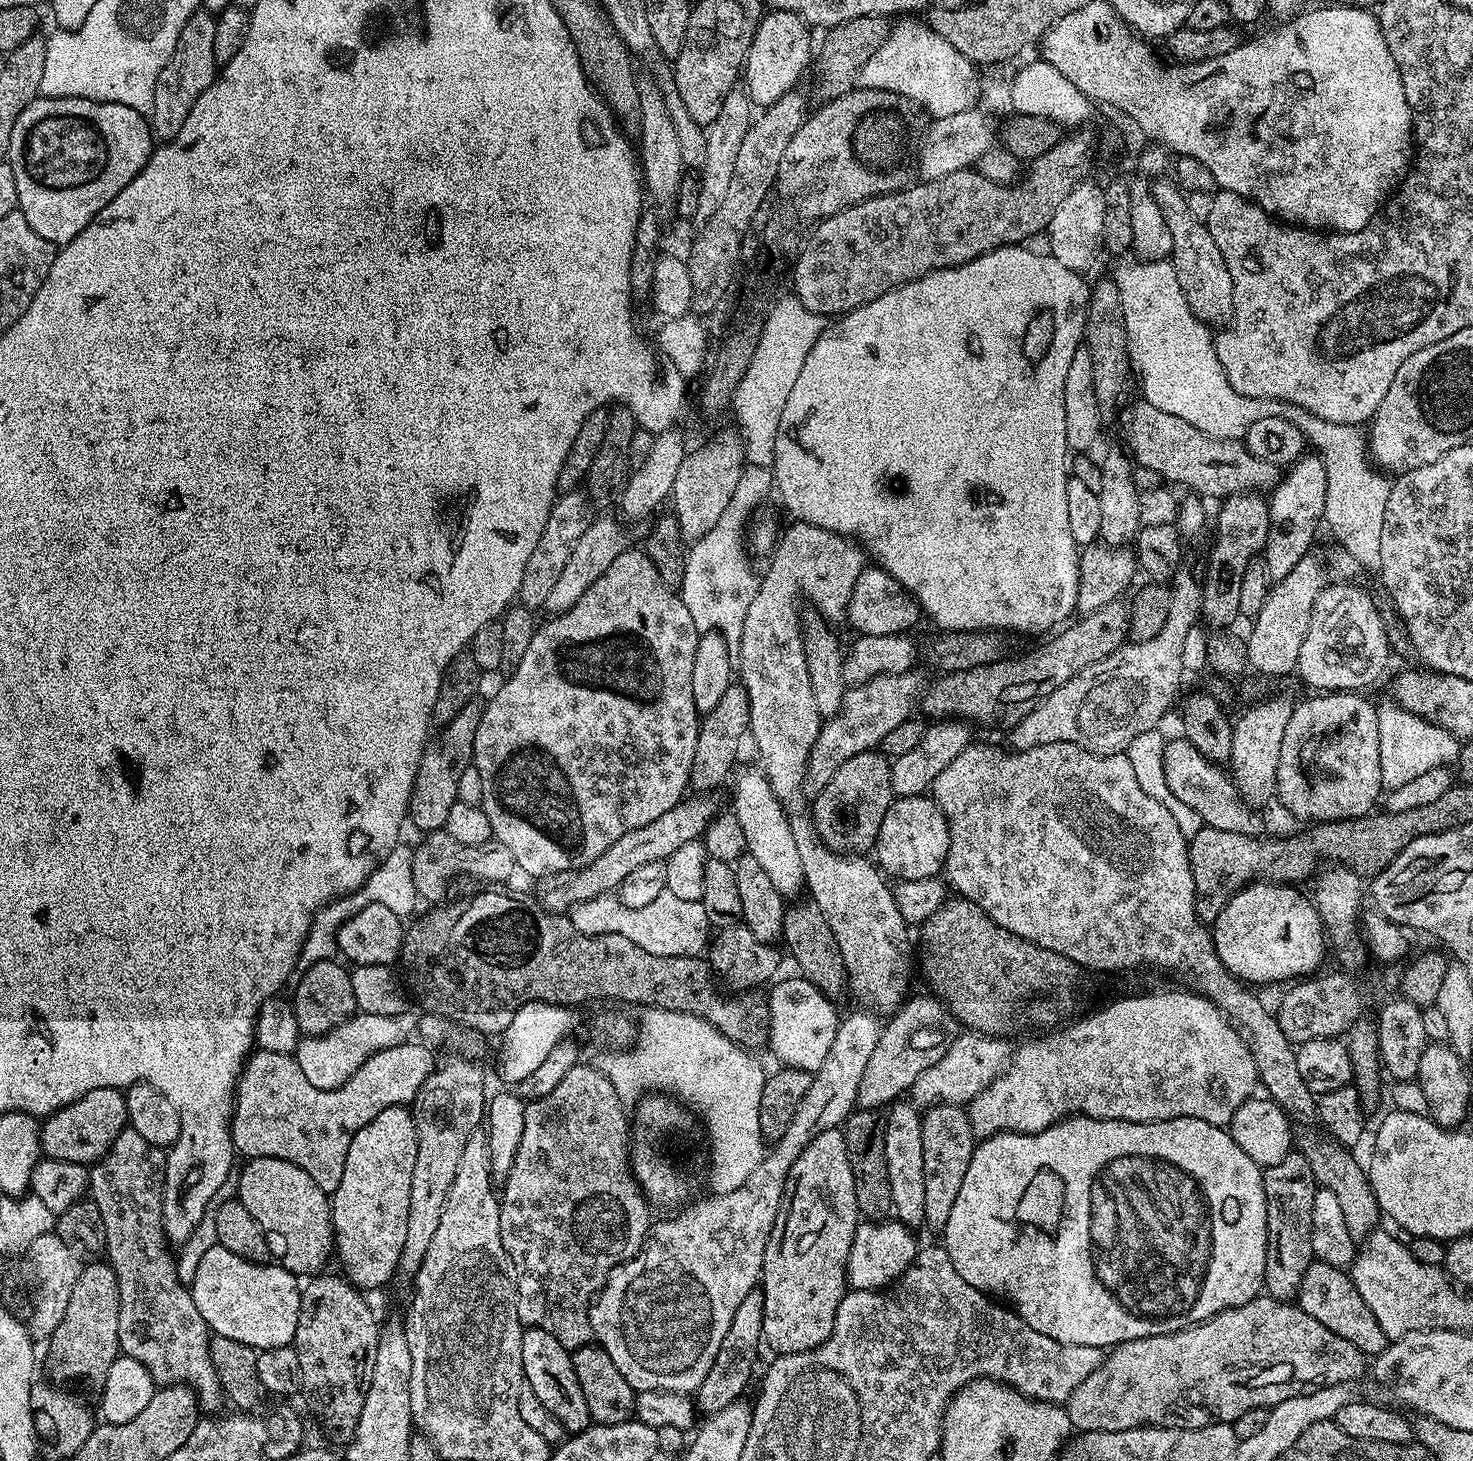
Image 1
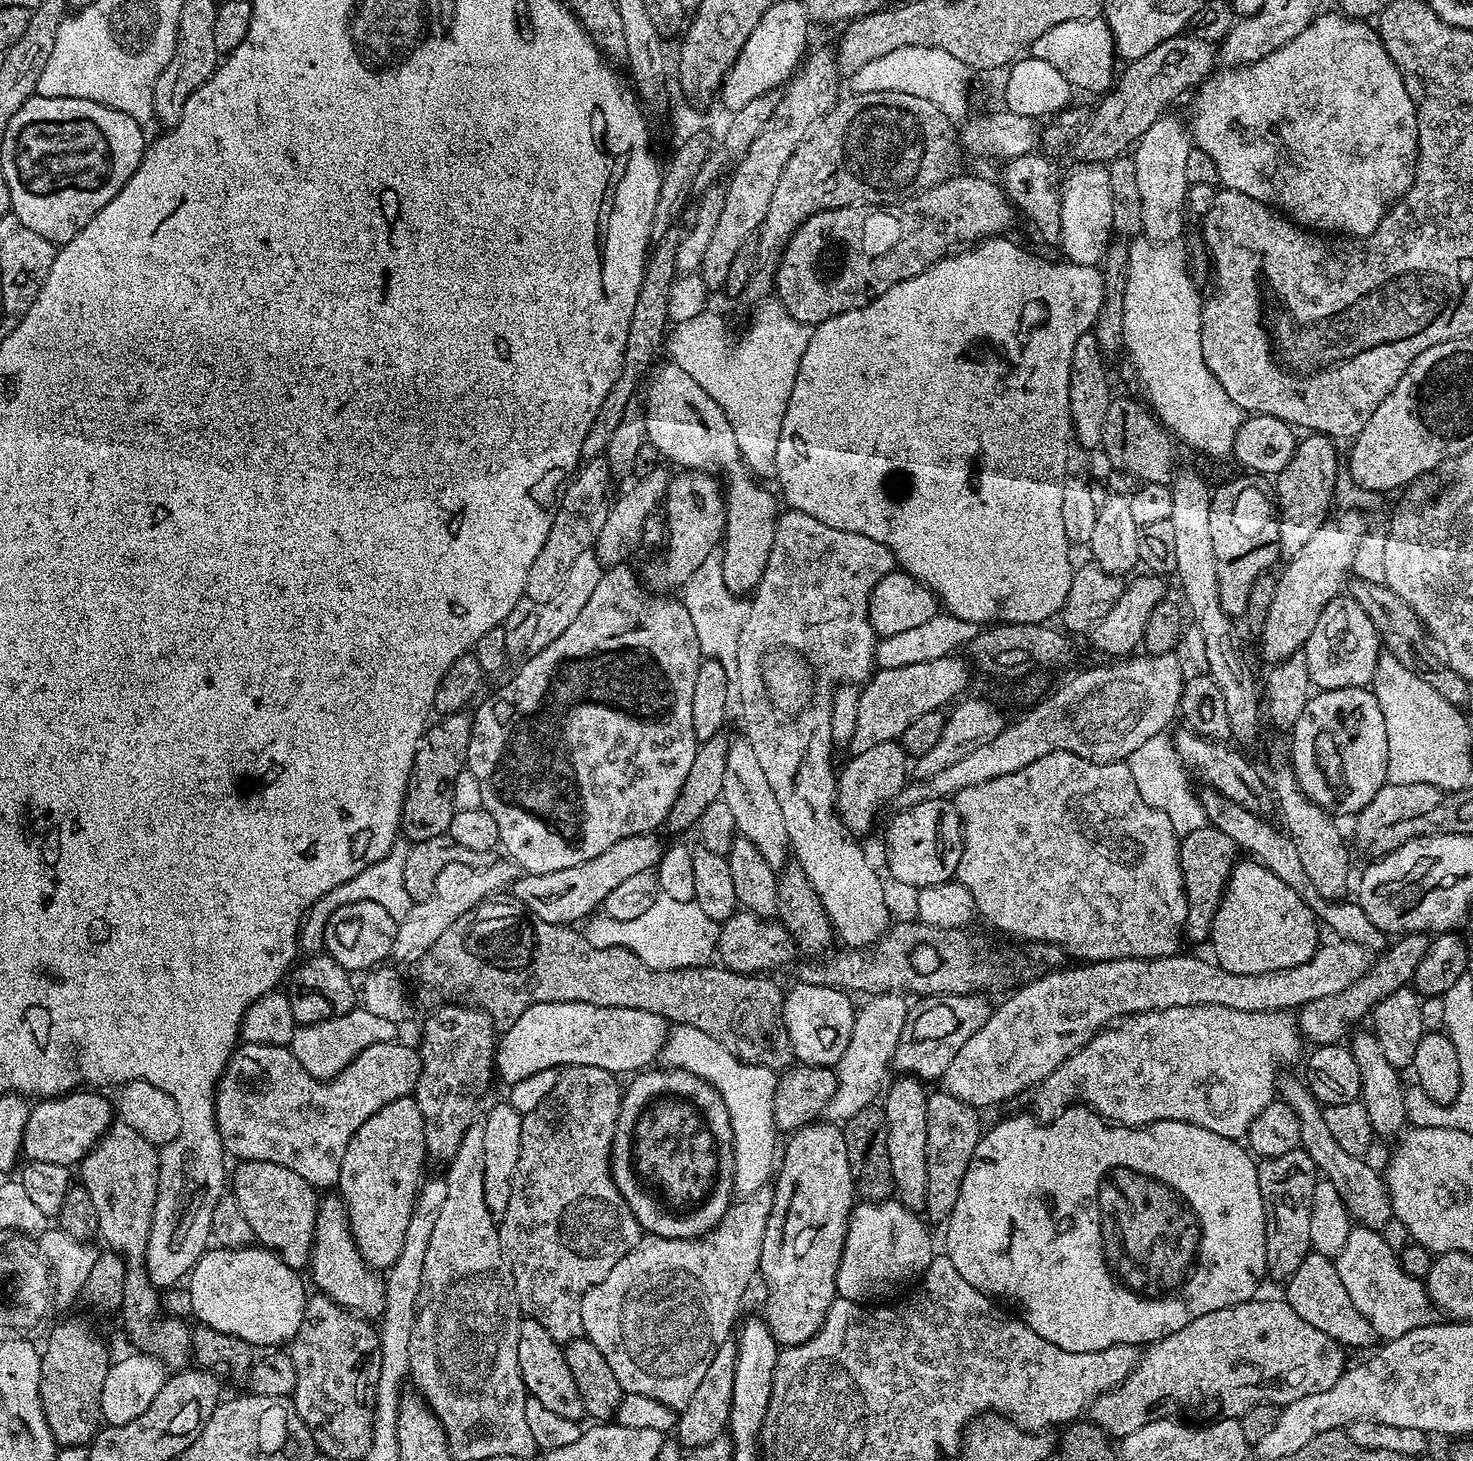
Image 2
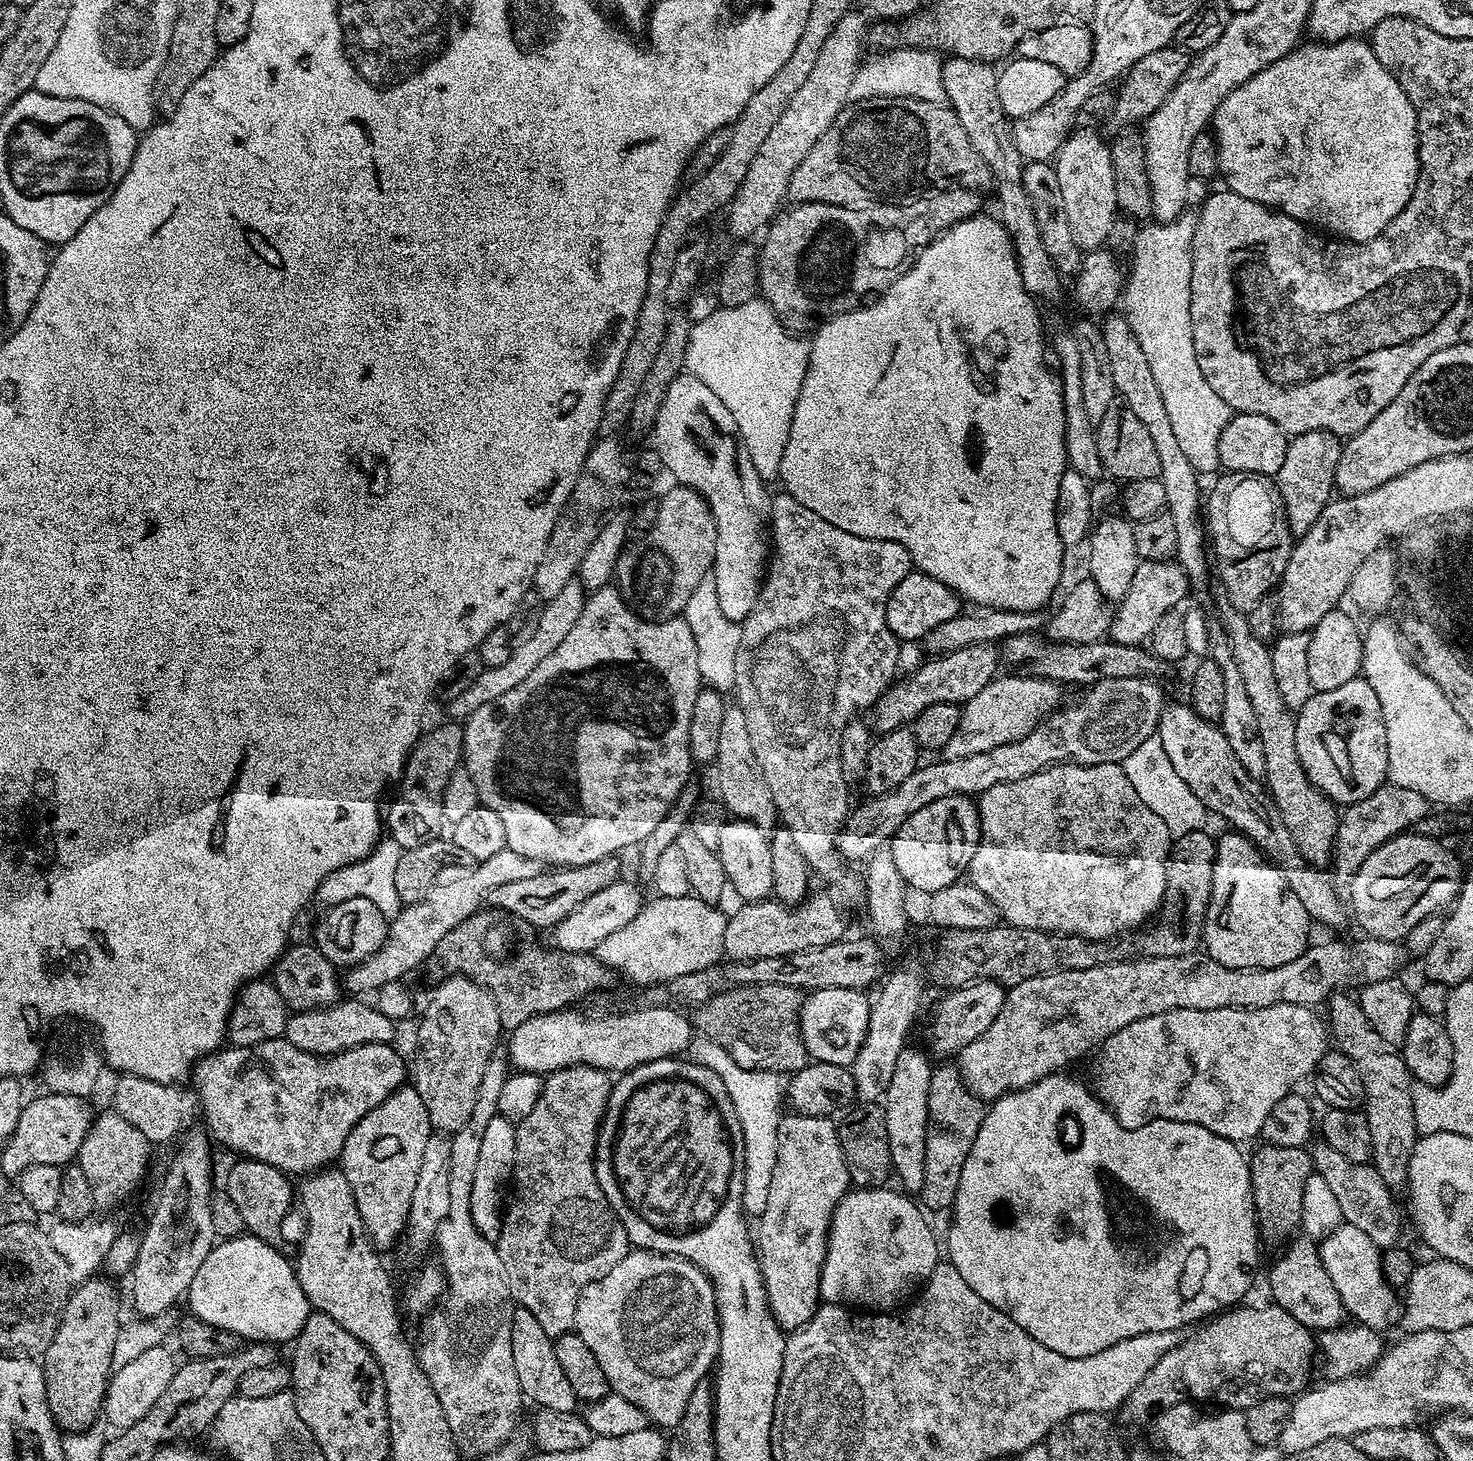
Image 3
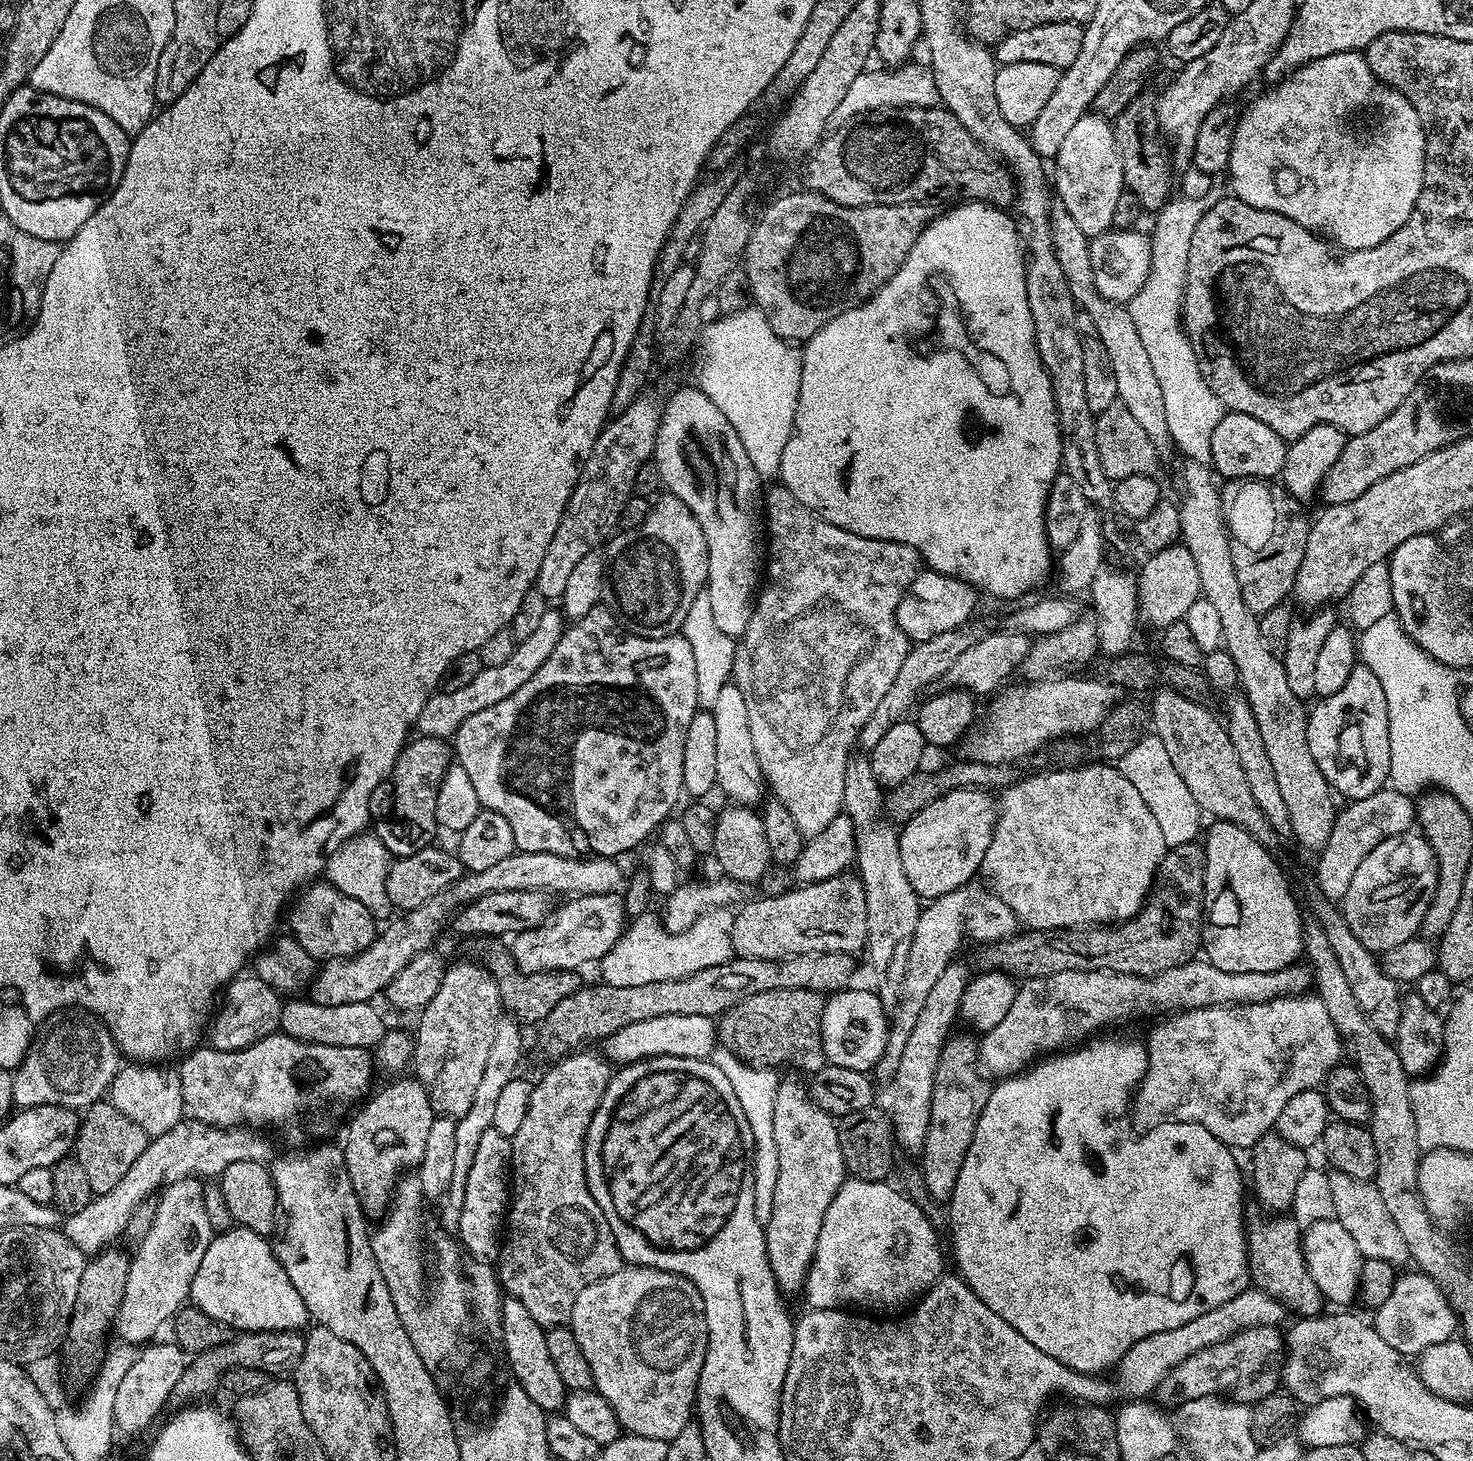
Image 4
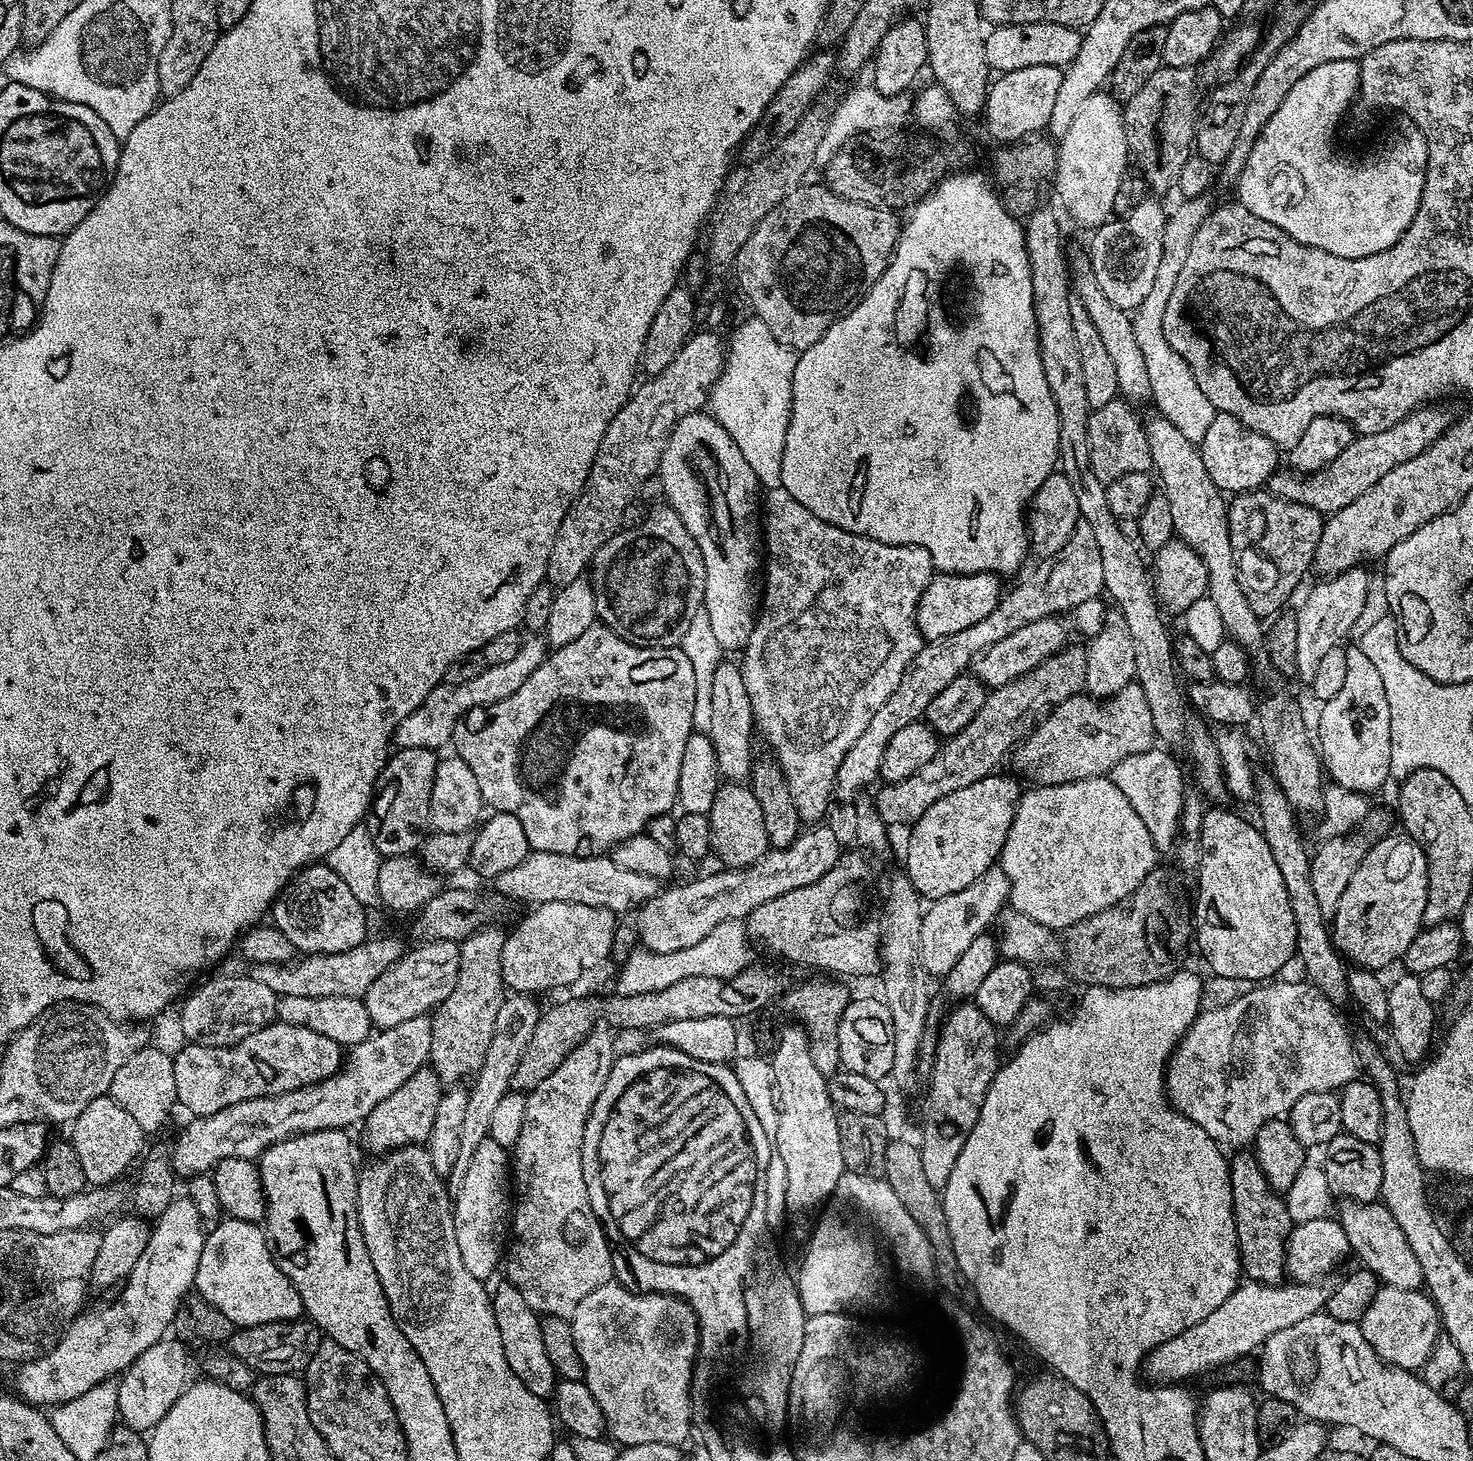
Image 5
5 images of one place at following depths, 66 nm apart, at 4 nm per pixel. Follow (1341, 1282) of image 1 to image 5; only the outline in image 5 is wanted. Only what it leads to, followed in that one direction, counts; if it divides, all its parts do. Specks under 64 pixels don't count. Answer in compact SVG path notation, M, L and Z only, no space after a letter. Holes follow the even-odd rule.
M1237 1151L1231 1157L1228 1173L1236 1241L1240 1251L1240 1267L1243 1275L1257 1284L1281 1283L1286 1276L1288 1235L1294 1227L1284 1205L1284 1197L1272 1189L1266 1174L1262 1174L1262 1166L1258 1166L1256 1157L1251 1151Z

